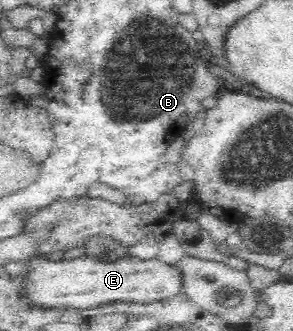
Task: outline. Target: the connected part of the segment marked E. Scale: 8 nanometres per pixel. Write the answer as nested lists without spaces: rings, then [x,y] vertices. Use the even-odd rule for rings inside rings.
[[[37,254],[24,262],[21,273],[16,278],[16,287],[21,286],[19,296],[31,308],[43,310],[77,308],[91,309],[102,304],[117,301],[152,303],[153,300],[168,299],[181,289],[179,273],[170,265],[163,264],[158,259],[141,260],[129,255],[117,260],[101,260],[96,256],[85,254],[70,260],[49,260],[48,254]]]

